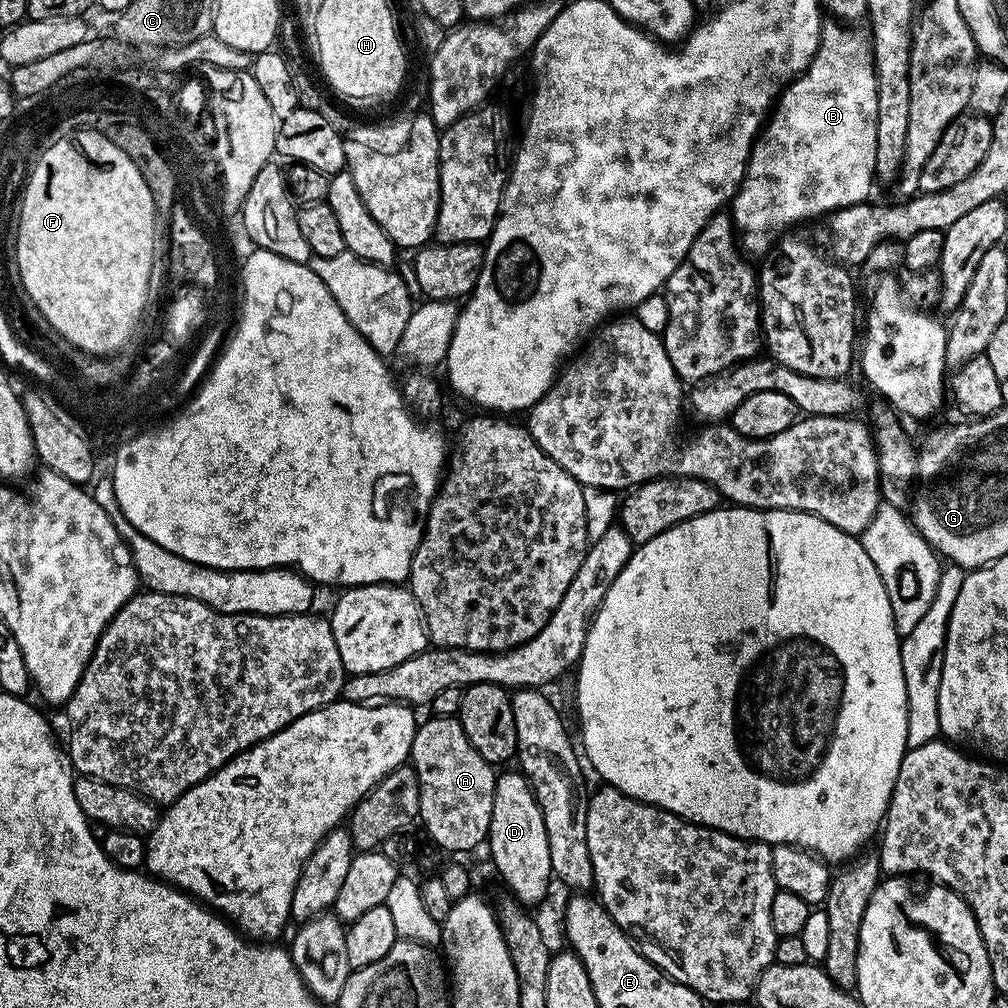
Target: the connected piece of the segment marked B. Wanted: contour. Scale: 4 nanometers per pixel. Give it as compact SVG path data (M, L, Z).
M828 22L823 25L820 37L820 49L814 54L808 69L801 76L797 76L787 88L781 91L761 133L756 137L756 145L748 159L748 165L744 171L744 180L739 190L730 201L730 215L732 223L739 233L738 244L749 257L763 257L772 245L779 241L780 237L789 231L791 224L800 224L803 220L812 220L815 216L823 217L831 214L838 208L849 208L855 204L865 203L872 192L874 185L874 150L876 149L876 119L878 118L878 86L876 85L876 71L872 65L872 46L864 36L852 26L845 26L840 22Z

